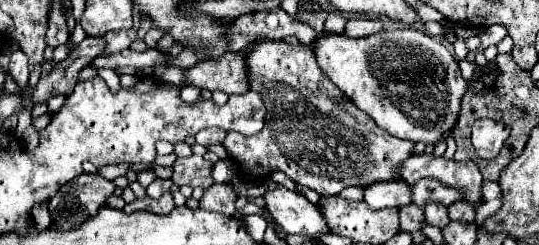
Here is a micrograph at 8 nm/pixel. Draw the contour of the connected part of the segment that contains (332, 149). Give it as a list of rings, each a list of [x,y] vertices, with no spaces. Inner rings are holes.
[[[265,39],[249,49],[249,89],[267,95],[265,127],[251,137],[231,131],[223,143],[245,179],[263,179],[271,171],[283,171],[291,181],[319,195],[337,195],[351,185],[395,179],[393,167],[411,155],[413,143],[385,133],[357,109],[319,69],[311,47]]]

